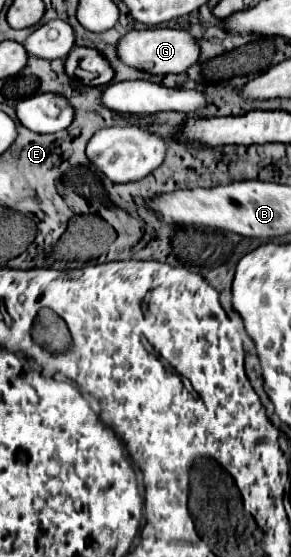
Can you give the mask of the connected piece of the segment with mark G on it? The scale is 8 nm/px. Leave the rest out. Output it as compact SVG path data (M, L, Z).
M153 28L153 30L131 30L117 44L119 60L135 70L143 70L149 74L165 76L165 74L181 74L199 58L197 42L183 30L171 28Z

